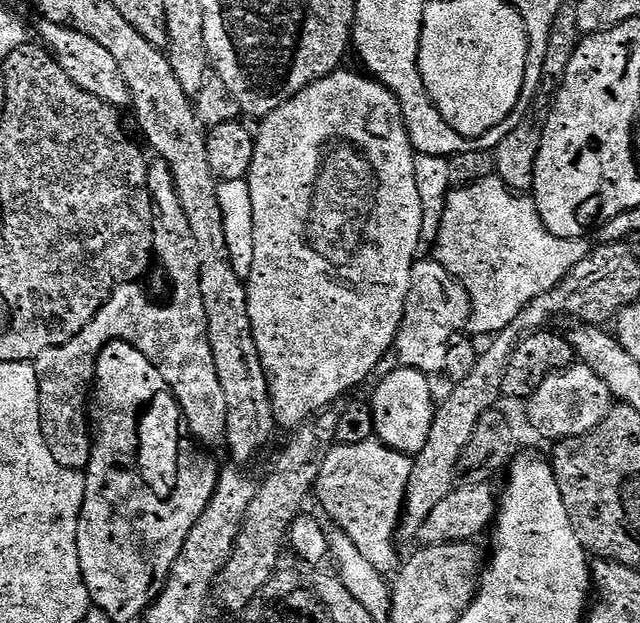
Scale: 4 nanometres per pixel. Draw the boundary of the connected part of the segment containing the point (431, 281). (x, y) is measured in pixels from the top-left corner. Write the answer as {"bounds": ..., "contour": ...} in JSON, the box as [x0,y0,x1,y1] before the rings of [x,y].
{"bounds":[393,259,470,375],"contour":[[[434,259],[416,260],[403,303],[403,318],[395,335],[393,357],[404,369],[416,369],[428,375],[443,373],[449,337],[464,328],[470,303],[462,285]]]}

